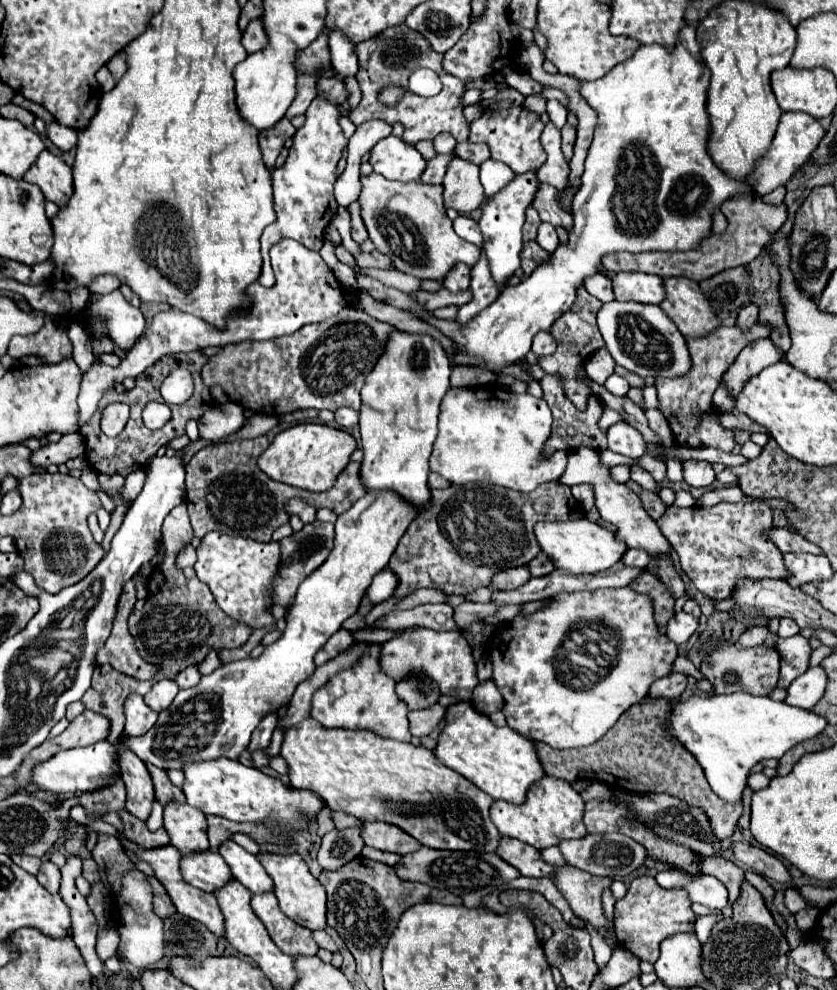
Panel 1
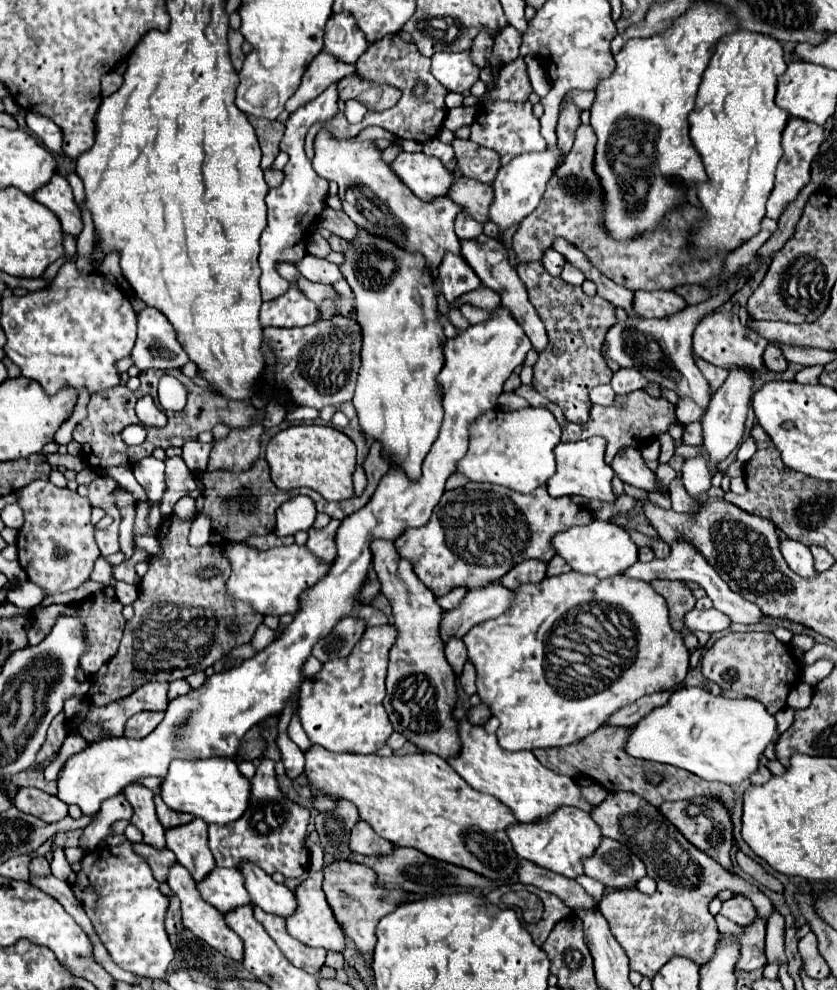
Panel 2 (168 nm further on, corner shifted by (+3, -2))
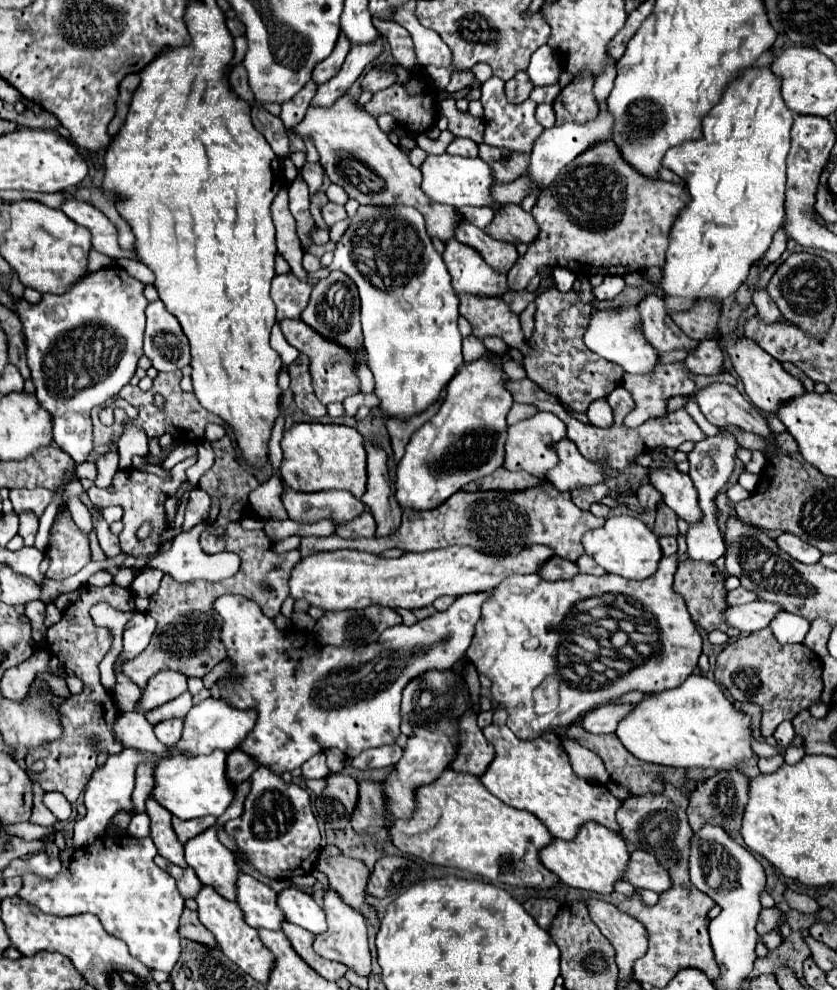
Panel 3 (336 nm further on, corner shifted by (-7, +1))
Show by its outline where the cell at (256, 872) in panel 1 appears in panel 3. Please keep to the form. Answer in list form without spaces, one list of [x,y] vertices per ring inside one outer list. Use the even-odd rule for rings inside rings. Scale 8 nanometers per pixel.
[[[288,887],[284,889],[280,895],[278,895],[278,905],[282,907],[282,911],[286,913],[286,919],[302,929],[308,929],[312,935],[322,935],[326,931],[326,917],[324,917],[324,911],[322,907],[304,891],[296,889],[296,887]]]

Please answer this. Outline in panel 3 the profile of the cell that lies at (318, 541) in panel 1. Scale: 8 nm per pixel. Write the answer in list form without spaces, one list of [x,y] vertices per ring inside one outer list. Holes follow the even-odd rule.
[[[364,511],[356,519],[352,519],[350,523],[338,527],[336,529],[336,535],[338,537],[344,537],[344,539],[374,537],[374,531],[376,531],[376,519],[374,519],[374,515],[370,515],[370,511]]]

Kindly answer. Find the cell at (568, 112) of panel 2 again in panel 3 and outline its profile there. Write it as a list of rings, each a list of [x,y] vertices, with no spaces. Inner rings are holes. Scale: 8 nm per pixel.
[[[578,73],[574,79],[560,91],[560,95],[554,101],[554,113],[556,123],[586,123],[598,115],[598,103],[592,93],[594,75],[590,73]]]

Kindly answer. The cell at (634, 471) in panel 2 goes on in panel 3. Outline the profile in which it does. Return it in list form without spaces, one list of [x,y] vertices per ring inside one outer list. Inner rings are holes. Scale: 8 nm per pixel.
[[[676,467],[652,469],[650,483],[662,493],[664,503],[686,523],[702,521],[702,509],[698,505],[698,493],[692,479],[680,473]]]

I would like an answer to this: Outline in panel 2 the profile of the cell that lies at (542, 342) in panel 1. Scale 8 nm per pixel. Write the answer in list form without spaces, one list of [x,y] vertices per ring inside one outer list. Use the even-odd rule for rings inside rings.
[[[480,234],[478,238],[462,240],[462,256],[472,266],[472,270],[478,274],[478,278],[484,282],[484,286],[488,286],[496,294],[500,294],[502,304],[512,310],[514,318],[518,318],[524,332],[528,334],[528,338],[532,342],[532,348],[540,354],[548,346],[548,336],[546,336],[546,330],[544,330],[544,322],[540,322],[540,316],[536,314],[536,308],[530,304],[524,282],[518,278],[518,272],[508,264],[508,254],[506,254],[504,246],[498,240],[486,236],[486,234]]]

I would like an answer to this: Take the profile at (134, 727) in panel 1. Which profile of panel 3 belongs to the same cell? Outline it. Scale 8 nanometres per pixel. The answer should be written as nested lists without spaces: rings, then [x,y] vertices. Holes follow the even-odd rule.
[[[182,719],[162,721],[154,727],[154,733],[164,745],[174,745],[174,743],[178,743],[178,739],[182,735]]]

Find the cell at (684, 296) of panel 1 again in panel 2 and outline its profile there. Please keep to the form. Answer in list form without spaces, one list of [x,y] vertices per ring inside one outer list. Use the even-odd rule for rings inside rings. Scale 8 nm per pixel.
[[[720,310],[710,312],[696,324],[696,330],[694,330],[694,354],[704,358],[706,362],[724,366],[728,370],[750,368],[758,374],[764,368],[762,352],[766,346],[768,344],[764,342],[764,338],[760,338],[748,326],[742,326],[734,312],[720,312]]]

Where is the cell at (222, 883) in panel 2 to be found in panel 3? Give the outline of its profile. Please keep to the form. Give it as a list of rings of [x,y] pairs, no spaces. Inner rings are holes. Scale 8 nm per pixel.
[[[240,875],[238,879],[238,905],[244,911],[246,923],[254,929],[268,929],[268,931],[280,931],[282,923],[286,921],[286,915],[276,903],[276,893],[256,881],[250,875]]]

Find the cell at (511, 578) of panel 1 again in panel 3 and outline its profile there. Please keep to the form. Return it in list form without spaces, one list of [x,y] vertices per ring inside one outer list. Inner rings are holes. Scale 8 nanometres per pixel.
[[[552,557],[550,561],[546,561],[538,575],[542,575],[546,581],[560,581],[560,579],[572,579],[574,575],[578,575],[578,565],[574,561],[562,559],[562,557]]]

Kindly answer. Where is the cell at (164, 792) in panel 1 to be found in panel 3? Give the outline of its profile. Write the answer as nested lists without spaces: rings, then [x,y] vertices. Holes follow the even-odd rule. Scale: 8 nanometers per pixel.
[[[172,817],[172,825],[174,825],[174,831],[178,835],[178,839],[182,843],[190,841],[192,837],[200,835],[202,831],[210,829],[210,825],[216,825],[216,819],[214,817],[202,817],[202,819],[190,819],[190,821],[182,821],[178,817]]]

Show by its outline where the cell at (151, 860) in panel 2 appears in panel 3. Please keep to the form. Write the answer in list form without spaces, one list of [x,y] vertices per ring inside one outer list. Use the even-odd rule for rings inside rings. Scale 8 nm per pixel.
[[[158,855],[154,861],[156,861],[158,867],[162,867],[164,871],[168,871],[168,873],[176,879],[178,891],[180,891],[180,895],[182,895],[184,899],[196,899],[198,887],[202,887],[202,883],[198,881],[198,877],[196,877],[196,873],[192,871],[192,867],[182,869],[182,867],[178,867],[178,865],[168,863],[168,861],[166,861],[164,857],[160,857],[160,855]]]

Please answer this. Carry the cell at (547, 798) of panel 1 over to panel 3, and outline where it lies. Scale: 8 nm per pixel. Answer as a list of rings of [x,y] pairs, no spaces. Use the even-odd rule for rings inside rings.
[[[586,823],[580,829],[578,839],[574,841],[554,839],[554,843],[550,843],[540,851],[540,859],[546,869],[550,869],[562,879],[564,885],[596,895],[610,895],[614,891],[614,885],[618,881],[624,881],[624,871],[628,867],[630,851],[626,841],[618,833],[600,827],[598,823]]]

